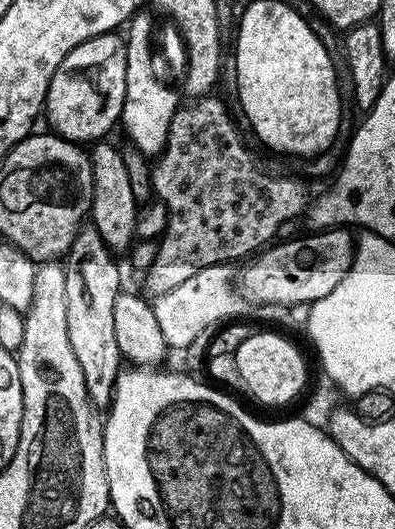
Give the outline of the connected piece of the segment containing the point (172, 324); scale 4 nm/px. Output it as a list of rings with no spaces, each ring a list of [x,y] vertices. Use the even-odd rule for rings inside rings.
[[[229,262],[205,267],[188,281],[181,282],[176,289],[154,297],[152,308],[170,349],[186,350],[202,330],[212,329],[228,320],[247,320],[251,318],[249,316],[259,316],[265,312],[264,305],[254,304],[238,293],[233,285],[233,268],[234,265]]]

